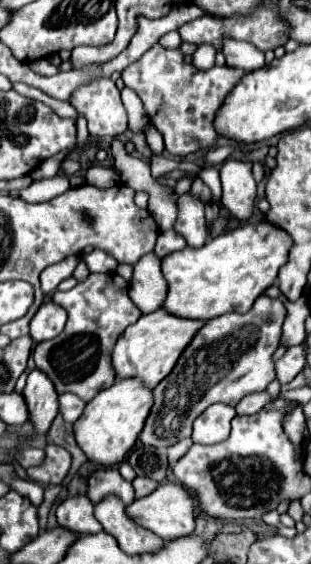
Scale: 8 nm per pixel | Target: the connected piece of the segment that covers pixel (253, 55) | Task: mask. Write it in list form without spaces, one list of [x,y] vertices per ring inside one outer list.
[[[227,40],[223,50],[227,66],[231,68],[241,68],[241,70],[257,70],[265,66],[265,56],[261,50],[257,50],[249,42],[239,42],[239,40]]]

